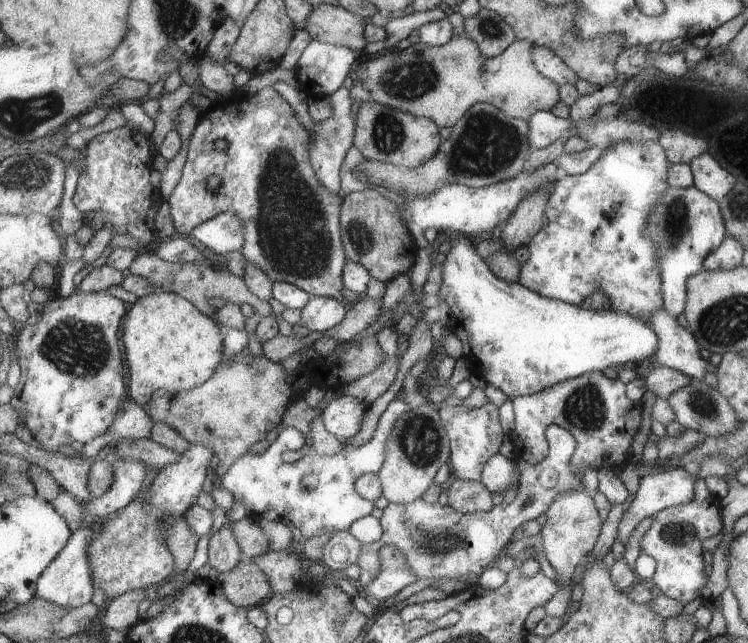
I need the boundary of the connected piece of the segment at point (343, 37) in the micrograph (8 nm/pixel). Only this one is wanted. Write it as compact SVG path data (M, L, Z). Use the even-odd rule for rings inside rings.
M312 5L306 20L306 30L312 41L350 48L362 55L368 45L365 39L366 21L360 16L337 6Z

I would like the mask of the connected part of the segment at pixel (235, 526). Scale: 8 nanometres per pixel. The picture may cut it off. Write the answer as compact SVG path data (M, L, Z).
M249 515L239 522L229 523L229 527L245 560L253 560L270 551L268 536L257 524L255 517Z

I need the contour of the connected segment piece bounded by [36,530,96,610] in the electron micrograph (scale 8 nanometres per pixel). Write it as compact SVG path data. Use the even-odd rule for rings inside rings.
M74 530L68 545L37 582L36 597L68 610L88 604L96 585L93 583L92 564L89 563L89 547L90 544L82 544L82 534Z

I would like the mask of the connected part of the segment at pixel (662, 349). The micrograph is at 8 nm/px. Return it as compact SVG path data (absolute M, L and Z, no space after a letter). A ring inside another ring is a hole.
M664 308L654 310L651 326L659 336L659 348L653 357L658 365L681 371L689 378L703 380L706 374L716 374L716 366L700 355L696 338L678 323L677 317Z

